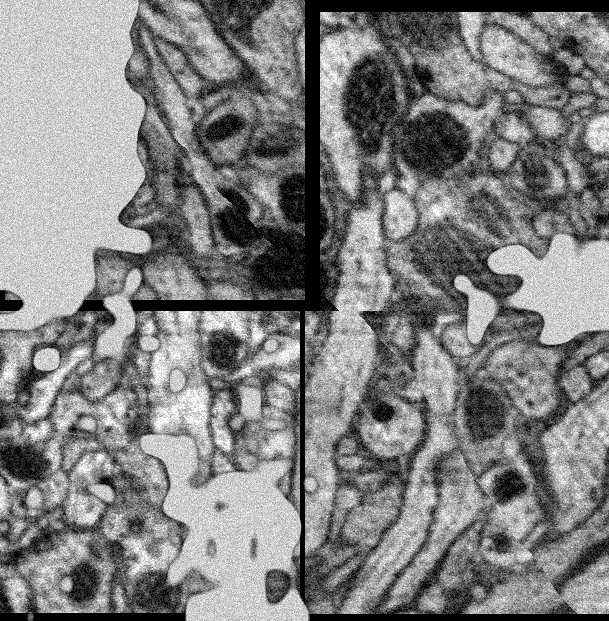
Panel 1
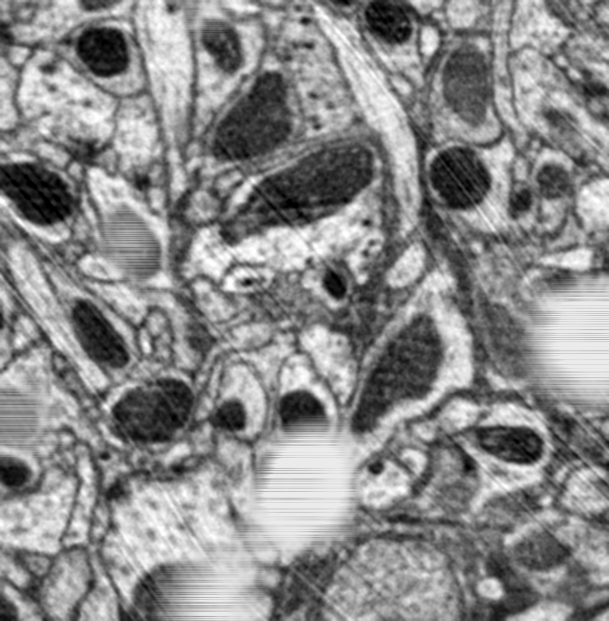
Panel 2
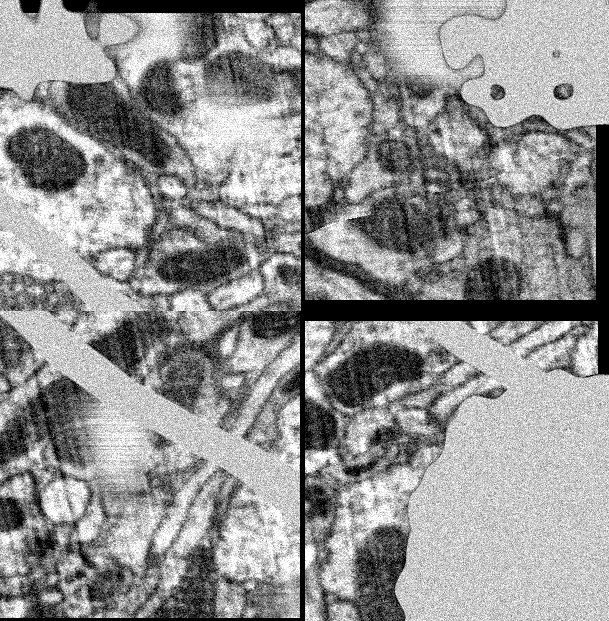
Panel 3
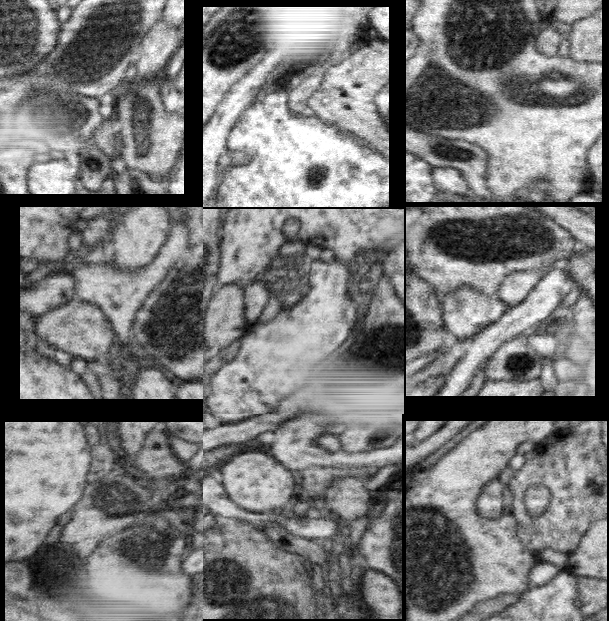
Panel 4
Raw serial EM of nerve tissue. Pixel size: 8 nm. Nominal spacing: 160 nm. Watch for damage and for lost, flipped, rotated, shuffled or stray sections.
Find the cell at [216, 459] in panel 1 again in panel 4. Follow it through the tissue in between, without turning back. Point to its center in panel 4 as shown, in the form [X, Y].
[440, 557]

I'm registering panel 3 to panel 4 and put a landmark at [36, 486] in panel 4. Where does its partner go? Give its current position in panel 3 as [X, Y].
[328, 144]

